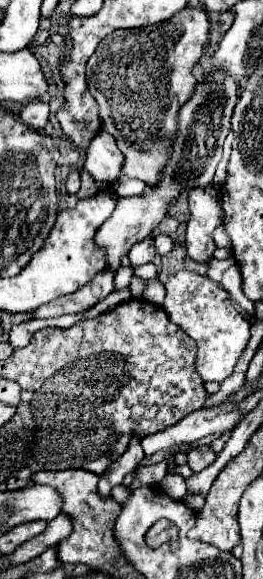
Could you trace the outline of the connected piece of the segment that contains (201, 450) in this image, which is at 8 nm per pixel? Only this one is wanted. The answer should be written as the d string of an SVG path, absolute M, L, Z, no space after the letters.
M201 445L201 447L197 447L197 449L191 449L191 451L187 453L187 457L189 457L187 465L189 465L195 473L199 473L199 471L203 471L205 467L209 467L209 465L215 461L217 455L209 449L209 445Z

